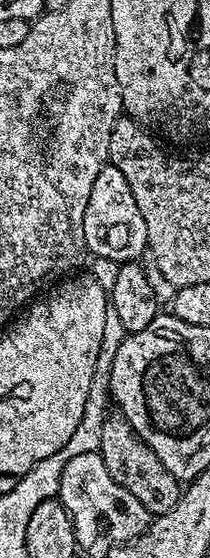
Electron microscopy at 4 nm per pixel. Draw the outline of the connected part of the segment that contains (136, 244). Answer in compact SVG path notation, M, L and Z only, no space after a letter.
M106 165L98 177L94 177L94 189L90 189L84 218L84 245L93 256L101 255L120 261L133 260L134 253L149 246L146 221L142 221L138 201L134 199L119 165Z

